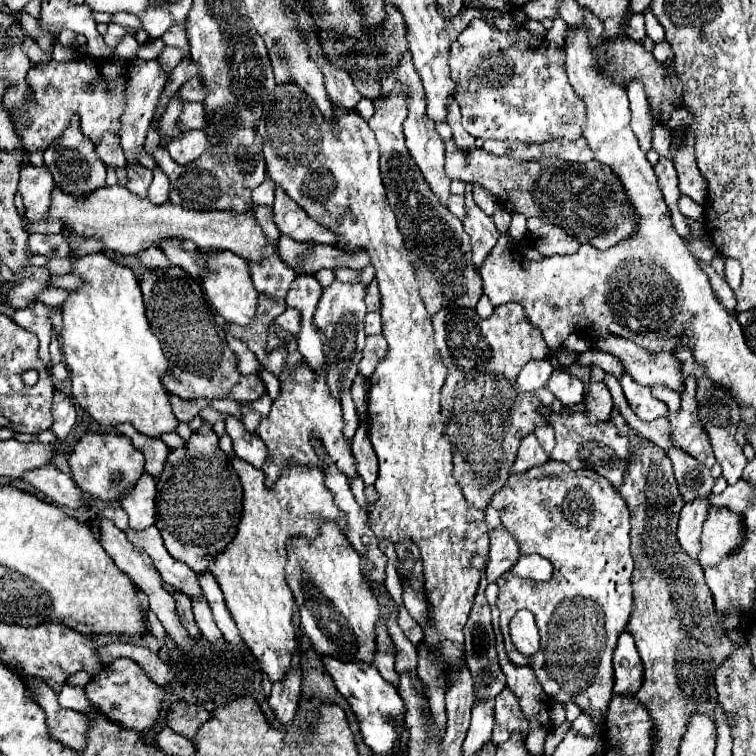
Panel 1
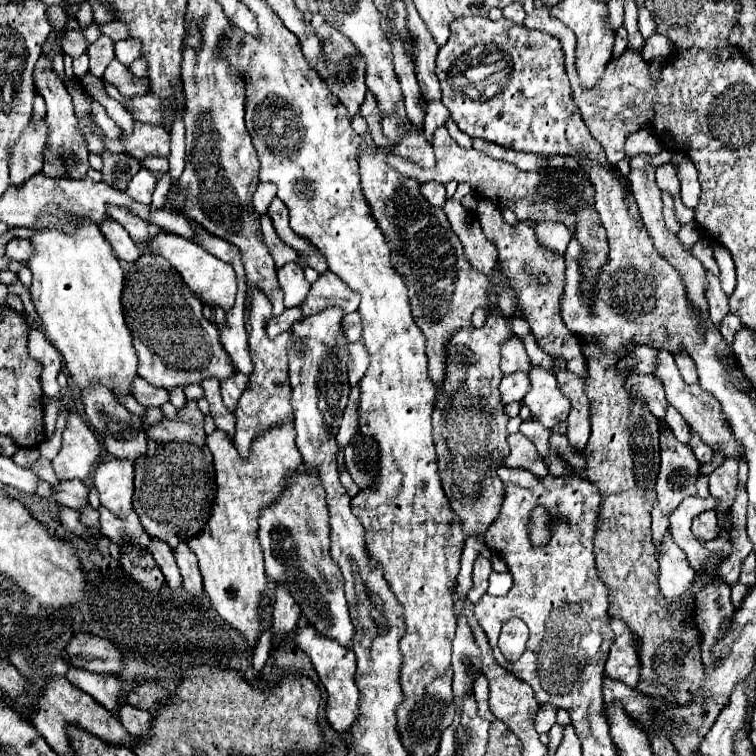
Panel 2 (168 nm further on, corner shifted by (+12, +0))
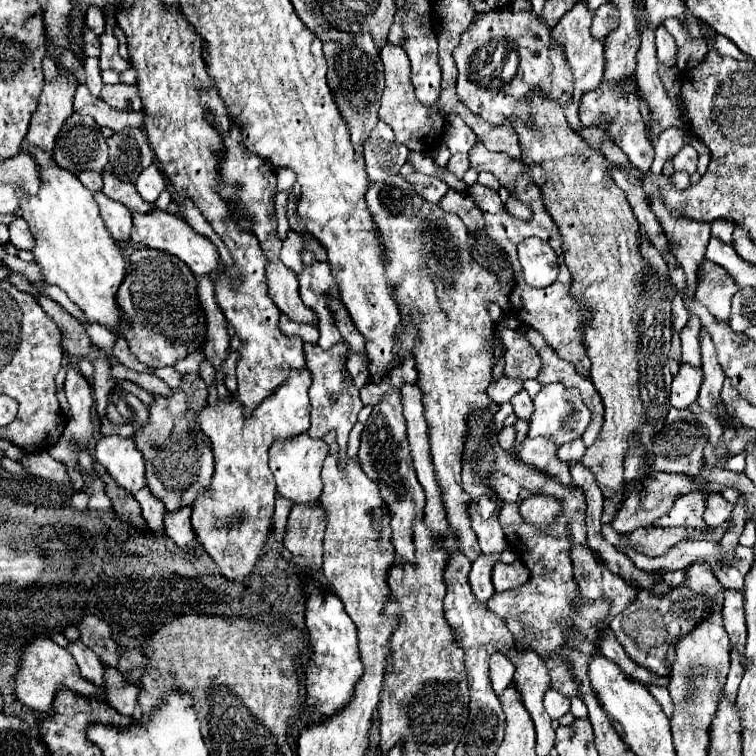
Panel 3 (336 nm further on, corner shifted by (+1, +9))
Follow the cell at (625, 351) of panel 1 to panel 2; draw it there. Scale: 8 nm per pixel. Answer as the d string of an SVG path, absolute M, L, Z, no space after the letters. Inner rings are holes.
M660 350L656 356L654 378L660 380L660 384L664 386L668 404L672 404L684 416L684 420L700 434L700 438L704 438L704 442L708 442L712 448L724 448L726 456L730 458L740 454L740 446L736 446L736 440L728 436L728 426L724 426L724 418L720 418L720 406L716 406L716 402L712 402L712 398L708 398L708 394L704 394L704 390L700 390L698 384L688 386L682 382L678 368L674 364L674 356L668 354L666 350Z

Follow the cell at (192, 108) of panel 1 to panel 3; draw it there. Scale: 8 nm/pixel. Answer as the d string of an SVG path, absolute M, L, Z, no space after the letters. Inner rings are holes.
M103 85L99 99L103 99L113 109L141 111L141 99L135 85Z

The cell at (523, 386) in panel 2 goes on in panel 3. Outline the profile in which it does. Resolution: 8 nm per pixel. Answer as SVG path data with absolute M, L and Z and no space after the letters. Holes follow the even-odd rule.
M501 377L501 379L493 381L493 383L485 389L485 393L487 393L497 405L503 405L503 403L507 403L517 391L521 391L521 387L523 387L523 381L521 381L521 379Z

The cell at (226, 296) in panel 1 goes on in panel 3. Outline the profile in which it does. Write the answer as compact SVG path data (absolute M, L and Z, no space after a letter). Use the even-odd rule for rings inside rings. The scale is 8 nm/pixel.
M153 209L149 213L133 211L131 241L137 243L137 245L159 249L159 251L167 251L167 253L179 257L181 261L187 263L187 267L193 271L195 277L217 273L219 267L221 267L221 259L219 259L217 247L209 239L205 239L203 235L195 233L183 219L179 219L179 217L175 217L175 215L167 213L167 211L159 211L159 209Z

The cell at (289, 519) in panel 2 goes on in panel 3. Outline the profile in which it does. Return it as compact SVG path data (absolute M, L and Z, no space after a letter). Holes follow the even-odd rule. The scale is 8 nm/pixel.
M301 433L285 441L273 441L269 449L269 467L277 481L277 493L291 499L293 503L317 501L317 497L323 491L323 481L319 475L327 455L329 455L329 445L323 439L311 439L307 433Z

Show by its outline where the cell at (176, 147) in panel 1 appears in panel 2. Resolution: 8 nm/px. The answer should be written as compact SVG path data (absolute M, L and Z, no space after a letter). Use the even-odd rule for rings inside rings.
M136 122L132 136L126 138L122 134L120 140L124 142L124 150L138 160L148 156L170 156L170 132L164 130L164 126L144 126L144 122Z

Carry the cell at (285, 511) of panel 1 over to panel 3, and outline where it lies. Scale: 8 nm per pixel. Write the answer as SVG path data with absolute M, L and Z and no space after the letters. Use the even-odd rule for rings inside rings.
M307 367L291 369L285 383L275 389L251 413L249 419L243 415L242 404L235 393L231 393L231 399L219 397L215 405L207 403L197 415L201 431L211 441L215 473L205 493L197 495L193 501L191 523L205 551L215 559L221 573L235 583L245 583L249 571L261 555L263 541L271 527L277 491L269 468L269 447L275 439L289 439L291 435L295 437L309 429L309 387L311 371Z

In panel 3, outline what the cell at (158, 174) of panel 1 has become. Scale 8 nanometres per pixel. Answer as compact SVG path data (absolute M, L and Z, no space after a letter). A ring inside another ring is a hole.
M153 163L147 169L141 171L141 175L135 181L135 187L139 191L139 195L147 201L147 203L155 203L155 199L159 197L159 193L165 189L165 177L161 173L161 169Z

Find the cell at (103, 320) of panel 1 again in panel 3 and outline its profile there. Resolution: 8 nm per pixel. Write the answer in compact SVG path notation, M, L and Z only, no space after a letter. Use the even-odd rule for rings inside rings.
M27 141L21 143L21 151L29 153L39 167L39 193L27 195L19 191L17 195L21 217L29 223L35 237L33 255L35 263L43 269L43 281L61 287L71 301L83 309L89 323L101 323L115 335L123 335L115 293L127 273L127 263L103 225L93 193L77 179L77 175L61 169L51 153L35 149Z

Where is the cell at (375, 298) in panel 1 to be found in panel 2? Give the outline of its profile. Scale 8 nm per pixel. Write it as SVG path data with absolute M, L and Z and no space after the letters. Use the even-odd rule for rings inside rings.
M326 272L322 274L310 288L308 294L308 302L304 302L302 314L314 314L316 310L322 310L324 306L340 306L346 314L358 310L360 306L360 294L352 288L346 286L346 282L342 282L336 274Z

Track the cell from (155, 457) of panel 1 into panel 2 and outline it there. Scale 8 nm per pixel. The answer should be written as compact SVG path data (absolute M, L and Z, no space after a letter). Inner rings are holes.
M96 386L96 390L88 390L88 394L82 394L82 402L88 414L90 424L94 426L94 430L102 436L102 442L108 450L108 454L120 458L120 460L130 460L134 462L136 458L140 458L146 452L146 430L144 424L130 414L116 398L110 390L104 390L104 386Z

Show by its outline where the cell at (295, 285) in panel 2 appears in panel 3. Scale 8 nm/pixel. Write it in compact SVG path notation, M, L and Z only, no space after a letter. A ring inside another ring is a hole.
M289 229L287 237L283 239L283 247L281 247L281 261L295 273L299 273L299 269L303 269L303 261L301 261L301 251L303 251L303 241L301 237Z

